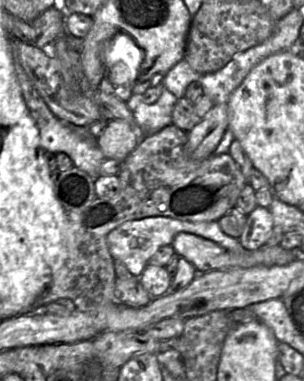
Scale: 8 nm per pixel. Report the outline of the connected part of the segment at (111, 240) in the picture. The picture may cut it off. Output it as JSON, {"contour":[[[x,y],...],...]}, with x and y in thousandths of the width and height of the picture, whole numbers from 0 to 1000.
{"contour":[[[513,567],[431,577],[408,583],[372,601],[349,619],[359,661],[375,680],[391,682],[414,701],[421,714],[444,727],[457,727],[474,703],[490,693],[510,661],[543,643],[559,643],[589,612],[625,612],[651,622],[691,630],[720,646],[776,664],[822,664],[799,654],[776,625],[743,617],[720,593],[720,580],[625,583],[595,580],[559,570]]]}

